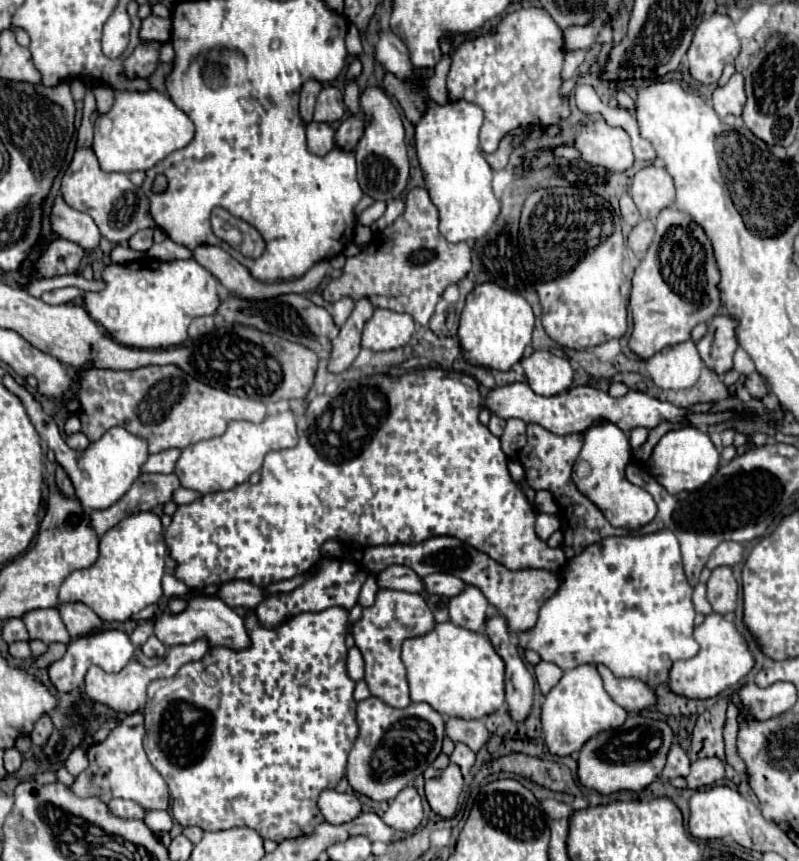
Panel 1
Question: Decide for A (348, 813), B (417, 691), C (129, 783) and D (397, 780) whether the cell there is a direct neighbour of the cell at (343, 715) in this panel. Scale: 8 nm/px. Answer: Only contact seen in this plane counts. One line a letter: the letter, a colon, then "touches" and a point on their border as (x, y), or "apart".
A: touches (317, 804)
B: apart
C: touches (152, 763)
D: touches (355, 740)

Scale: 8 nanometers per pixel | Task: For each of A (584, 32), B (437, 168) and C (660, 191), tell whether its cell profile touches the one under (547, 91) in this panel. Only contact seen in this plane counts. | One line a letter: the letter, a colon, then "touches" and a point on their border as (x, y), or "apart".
A: touches (564, 41)
B: touches (483, 118)
C: apart

